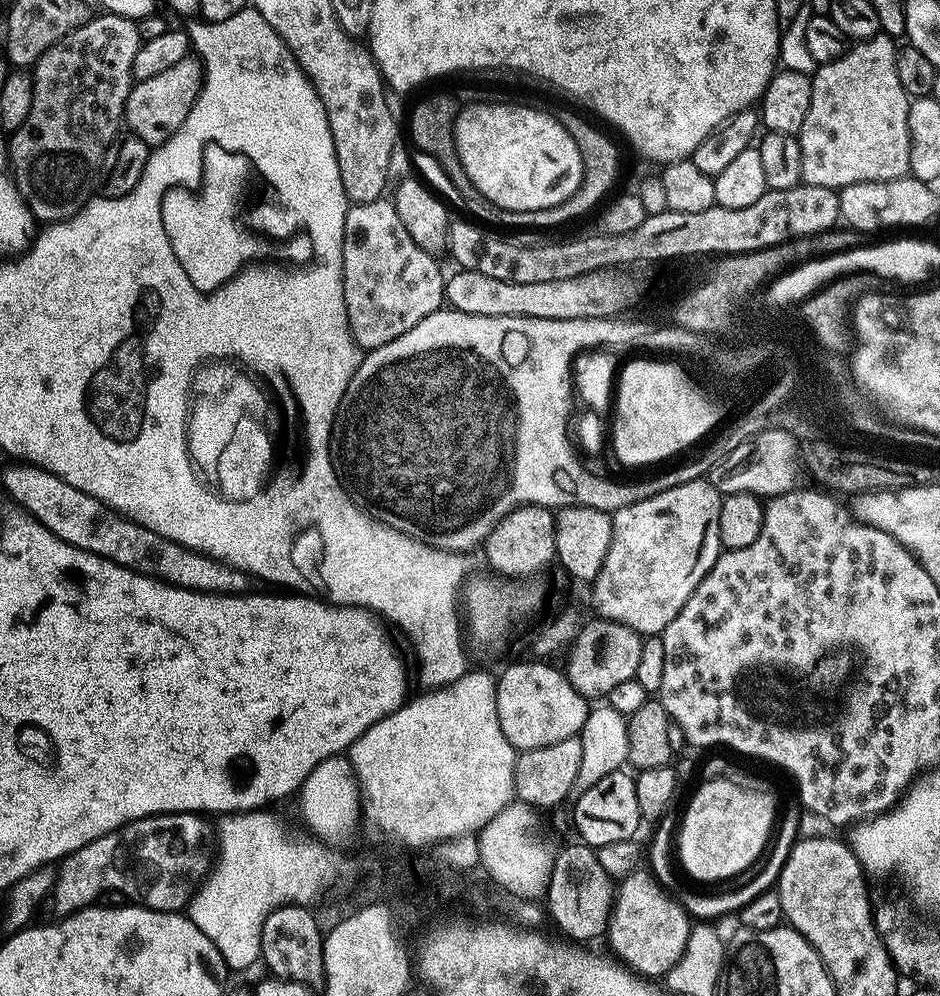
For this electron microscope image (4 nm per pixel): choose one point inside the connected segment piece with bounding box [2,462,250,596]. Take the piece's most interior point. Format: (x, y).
(76, 517)

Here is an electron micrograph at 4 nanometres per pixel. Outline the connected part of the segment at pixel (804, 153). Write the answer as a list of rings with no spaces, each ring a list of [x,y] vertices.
[[[877,34],[853,43],[836,60],[817,67],[811,77],[812,97],[806,122],[798,133],[800,175],[803,183],[842,189],[862,182],[886,182],[909,175],[910,138],[908,137],[908,101],[902,82],[898,82],[896,54],[898,44],[891,36]]]

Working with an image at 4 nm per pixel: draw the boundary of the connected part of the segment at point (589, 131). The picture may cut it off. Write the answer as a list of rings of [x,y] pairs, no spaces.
[[[584,120],[567,121],[566,127],[584,157],[584,181],[578,186],[578,190],[565,196],[561,204],[533,212],[515,212],[493,204],[491,207],[496,211],[496,216],[487,219],[489,225],[504,228],[560,228],[571,220],[580,220],[592,211],[595,213],[609,199],[608,191],[615,186],[616,179],[620,176],[620,152],[616,149],[615,142],[606,133],[599,132],[594,125],[587,124]]]

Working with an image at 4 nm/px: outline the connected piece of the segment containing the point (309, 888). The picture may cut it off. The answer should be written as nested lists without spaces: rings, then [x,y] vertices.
[[[268,810],[224,814],[219,817],[219,820],[220,828],[218,824],[218,836],[220,832],[220,844],[218,840],[218,859],[215,861],[214,869],[208,879],[200,886],[196,895],[192,897],[192,903],[188,905],[186,915],[189,920],[194,922],[194,926],[198,926],[198,930],[202,930],[202,934],[206,934],[206,938],[210,938],[210,942],[214,942],[218,954],[222,954],[225,965],[227,965],[229,969],[248,968],[255,962],[255,960],[259,961],[261,959],[260,943],[262,942],[262,926],[266,922],[266,918],[274,909],[282,907],[283,899],[291,900],[292,903],[300,905],[304,900],[309,900],[309,897],[311,897],[313,893],[318,894],[320,888],[323,888],[323,885],[326,882],[328,867],[324,860],[319,859],[318,856],[312,853],[309,845],[299,843],[296,839],[289,839],[288,835],[285,835],[285,832],[281,832],[280,826],[275,824],[275,821],[270,817],[270,811]]]

